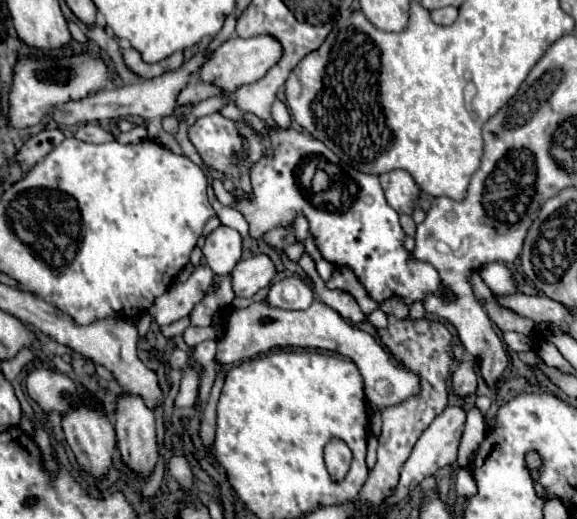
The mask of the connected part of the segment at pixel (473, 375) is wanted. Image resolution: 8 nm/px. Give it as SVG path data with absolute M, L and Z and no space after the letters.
M478 359L462 361L452 373L452 389L460 397L468 397L476 391L478 385Z

